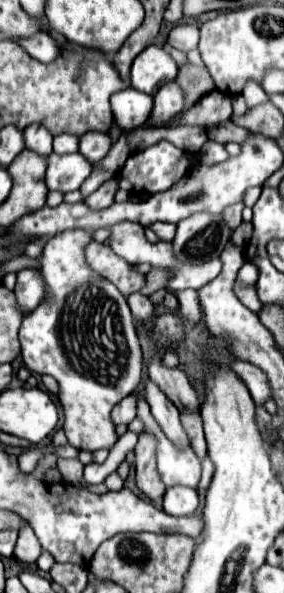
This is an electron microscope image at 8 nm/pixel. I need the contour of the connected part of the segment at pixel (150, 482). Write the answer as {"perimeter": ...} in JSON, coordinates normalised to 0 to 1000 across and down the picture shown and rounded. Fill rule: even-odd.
{"perimeter":[[[521,728],[493,732],[486,749],[472,755],[479,816],[542,850],[570,850],[585,820],[570,816],[570,809],[556,803],[556,789],[549,789],[549,749],[556,749],[556,742],[542,742],[542,735],[528,735]]]}

